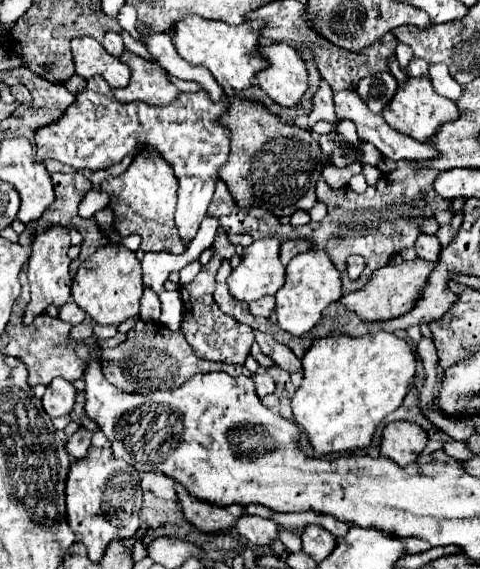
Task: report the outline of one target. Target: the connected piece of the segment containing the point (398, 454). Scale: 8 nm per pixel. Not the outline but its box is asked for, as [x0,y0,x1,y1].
[380,421,428,467]

